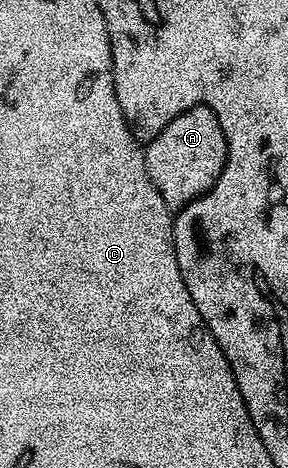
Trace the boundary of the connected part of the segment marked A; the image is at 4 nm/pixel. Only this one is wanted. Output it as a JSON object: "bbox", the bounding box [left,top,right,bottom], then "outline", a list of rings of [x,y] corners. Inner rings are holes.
{"bbox":[144,104,228,210],"outline":[[[204,104],[176,116],[144,149],[147,173],[170,210],[182,209],[212,189],[228,159],[225,132],[217,115]]]}

